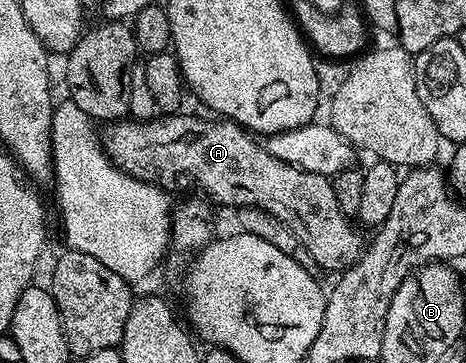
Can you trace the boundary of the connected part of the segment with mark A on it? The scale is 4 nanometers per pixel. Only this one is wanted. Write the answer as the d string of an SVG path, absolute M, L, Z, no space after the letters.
M171 113L166 116L167 119L162 123L162 118L156 117L148 119L146 121L141 119L133 119L130 117L124 117L118 121L111 121L106 124L107 127L102 128L101 142L103 144L104 151L107 152L107 156L111 158L111 163L120 171L124 171L125 174L133 176L135 179L140 179L146 183L151 183L154 187L162 187L164 191L168 193L175 193L178 187L196 187L199 192L202 193L212 204L220 203L223 207L232 207L232 209L238 209L241 207L255 207L257 210L267 211L273 217L281 221L283 225L287 225L292 233L301 240L307 247L309 253L312 254L313 261L319 269L324 271L335 271L334 273L342 272L344 269L356 263L359 259L361 252L365 247L365 239L355 232L356 224L346 215L341 209L341 205L337 205L337 193L333 193L333 185L331 179L326 175L318 175L317 173L307 172L301 170L301 168L295 167L293 164L287 164L283 160L279 160L277 157L268 153L266 146L252 132L247 128L239 126L237 123L230 121L215 121L219 123L206 123L203 119L198 119L195 115L183 115L184 113Z

